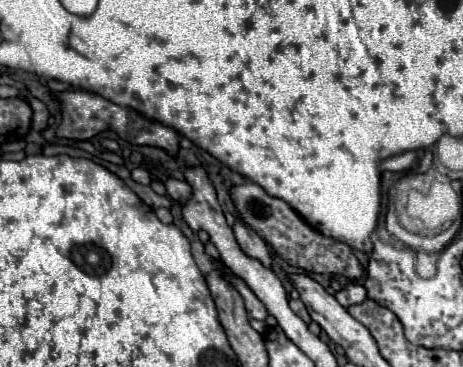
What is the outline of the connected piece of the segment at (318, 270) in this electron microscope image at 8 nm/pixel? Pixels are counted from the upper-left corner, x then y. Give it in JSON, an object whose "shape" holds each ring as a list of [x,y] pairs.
{"shape":[[[244,182],[244,184],[232,186],[230,196],[232,196],[232,202],[234,202],[236,210],[238,210],[240,220],[246,226],[250,226],[256,234],[260,234],[266,240],[266,244],[270,246],[270,250],[274,254],[278,254],[280,258],[284,258],[290,266],[300,268],[304,272],[314,272],[314,274],[344,276],[344,278],[348,278],[352,282],[358,282],[364,276],[364,268],[360,266],[360,262],[352,254],[350,246],[316,232],[284,200],[268,196],[258,184]]]}

